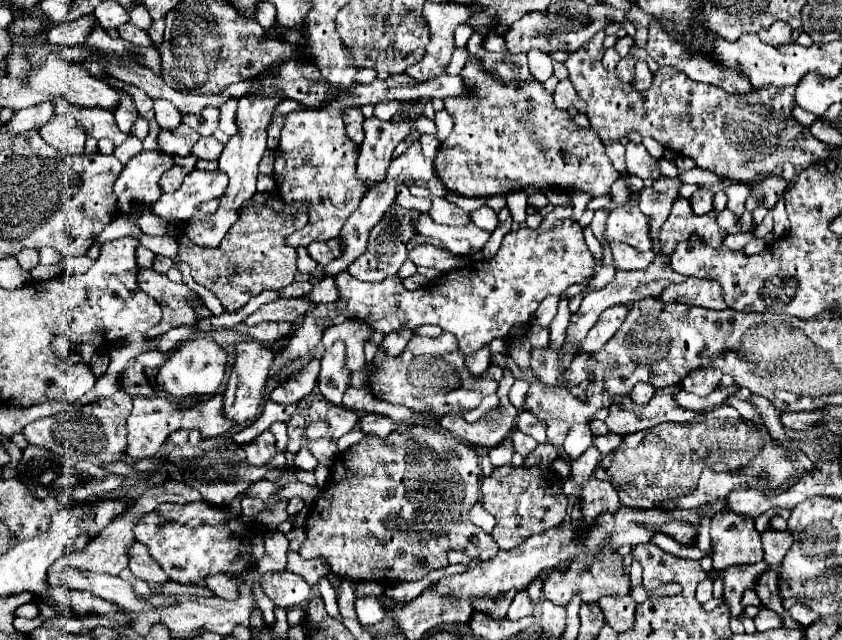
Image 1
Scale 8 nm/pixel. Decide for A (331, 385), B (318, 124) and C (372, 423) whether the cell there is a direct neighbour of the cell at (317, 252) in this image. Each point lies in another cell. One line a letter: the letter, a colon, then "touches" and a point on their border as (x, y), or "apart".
A: apart
B: touches (322, 240)
C: apart

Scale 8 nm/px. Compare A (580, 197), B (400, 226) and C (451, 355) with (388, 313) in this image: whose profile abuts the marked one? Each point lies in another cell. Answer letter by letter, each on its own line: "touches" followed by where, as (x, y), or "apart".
A: touches (572, 213)
B: touches (369, 281)
C: touches (456, 342)

